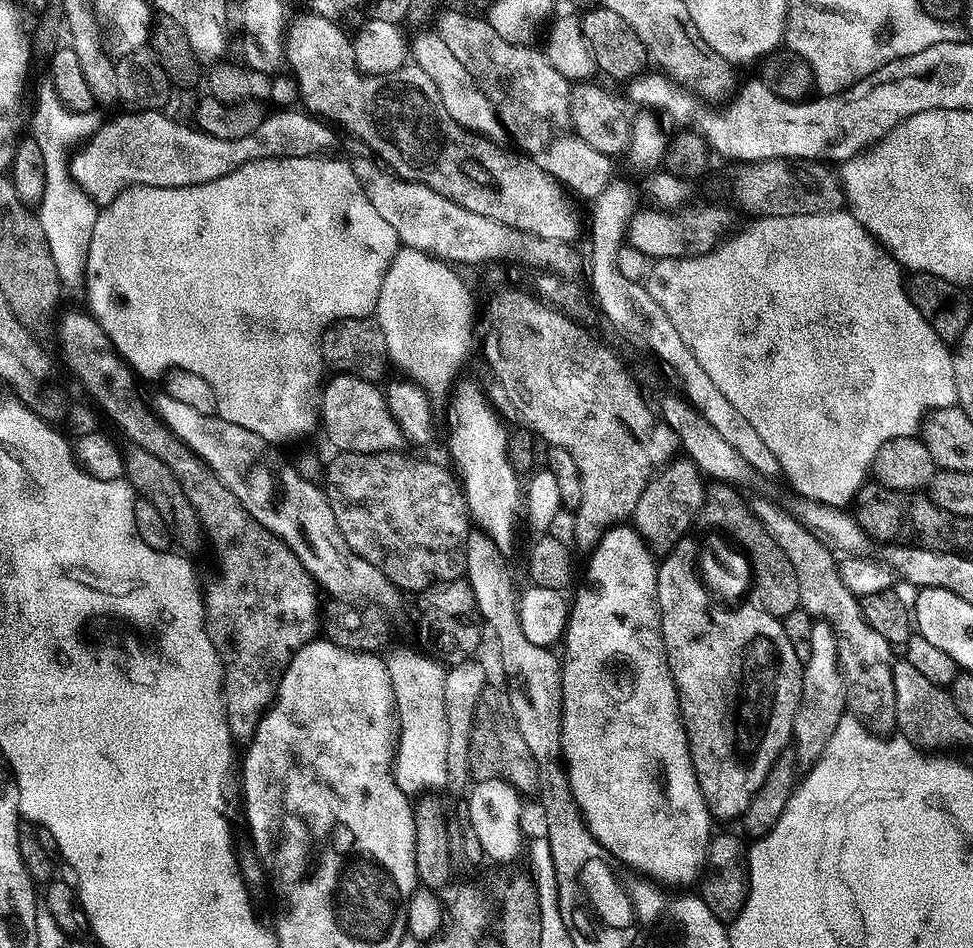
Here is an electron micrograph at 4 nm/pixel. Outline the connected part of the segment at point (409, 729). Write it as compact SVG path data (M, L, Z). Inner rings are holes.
M396 648L386 656L398 717L398 739L392 777L403 792L422 794L427 790L443 789L448 783L446 774L448 727L444 705L446 668L443 663L435 664L436 660L431 655L413 648Z

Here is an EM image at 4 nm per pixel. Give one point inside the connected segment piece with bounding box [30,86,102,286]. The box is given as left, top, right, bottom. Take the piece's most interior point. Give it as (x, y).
(67, 214)

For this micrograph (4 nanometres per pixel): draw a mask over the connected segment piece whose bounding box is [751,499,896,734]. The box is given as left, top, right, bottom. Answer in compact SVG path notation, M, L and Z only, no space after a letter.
M755 500L751 501L752 508L756 511L756 516L764 523L766 530L774 538L774 542L778 542L778 546L782 546L782 550L786 550L786 558L790 558L790 562L794 566L794 574L798 574L798 586L800 587L800 607L809 613L816 620L825 620L836 632L836 645L838 646L838 662L840 663L840 673L844 679L844 689L846 690L846 708L855 719L859 720L869 732L873 734L888 734L896 728L896 707L894 706L894 674L892 666L894 663L893 645L886 642L886 638L882 638L882 634L878 634L878 630L874 630L874 626L870 626L866 622L866 618L860 609L860 600L850 590L846 590L846 586L840 577L840 569L838 567L837 557L834 555L833 549L829 548L823 540L819 540L815 534L808 528L803 528L800 521L788 511L787 507L775 504L772 500Z

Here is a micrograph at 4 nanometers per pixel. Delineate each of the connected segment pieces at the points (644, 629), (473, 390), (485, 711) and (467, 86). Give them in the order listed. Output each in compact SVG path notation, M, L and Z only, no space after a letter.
M617 526L608 529L603 538L596 543L588 560L588 581L577 587L576 600L571 601L568 614L568 631L562 641L562 754L564 766L568 770L570 790L578 802L580 812L584 815L584 825L611 856L627 864L633 872L661 885L692 884L701 879L708 858L708 841L714 835L714 818L708 812L708 803L704 800L702 790L698 786L698 778L694 774L694 766L690 758L688 735L684 729L684 719L680 717L680 700L676 696L676 683L666 658L666 650L662 642L660 629L660 607L656 593L657 561L652 551L644 545L644 539L637 534L635 527Z
M472 380L462 385L456 396L456 437L452 440L452 460L456 463L455 471L462 481L464 496L468 499L471 517L480 522L479 527L503 550L510 549L516 528L516 510L522 506L522 480L510 466L508 433L509 429L504 428L499 414L492 409L487 394Z
M486 687L478 698L478 706L474 710L474 726L470 730L468 774L473 781L501 780L513 784L521 794L527 794L531 788L533 791L537 787L538 770L534 754L530 754L518 730L514 706L510 706L510 698L503 687Z
M435 30L417 32L420 33L416 37L413 35L410 40L411 63L420 68L422 74L428 75L430 82L434 82L434 86L438 86L442 106L446 106L450 118L454 118L454 122L458 122L469 132L477 132L480 136L486 136L497 142L503 141L506 133L496 116L496 108L490 102L490 98L486 98L486 94L478 86L478 82L470 74L470 70L466 70L466 66L462 66L462 61L446 47L446 42L442 42L442 38Z

